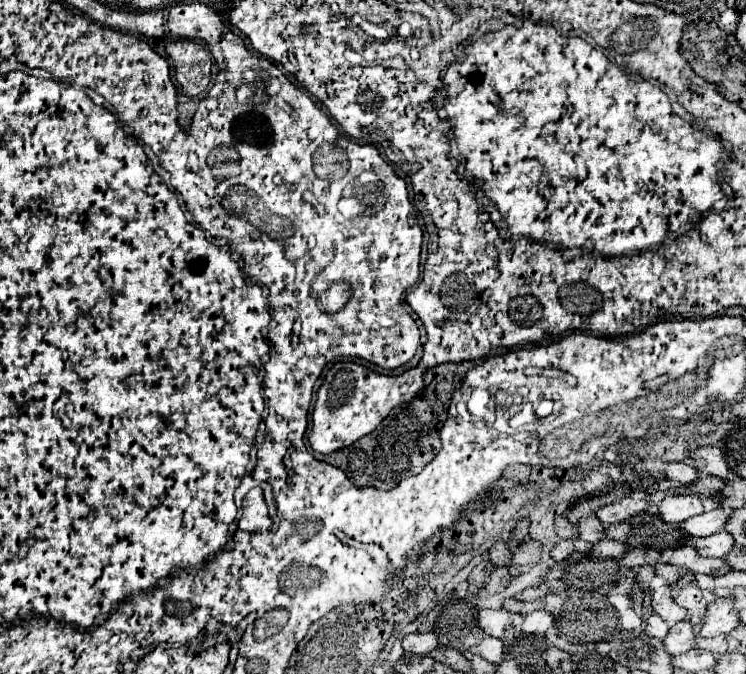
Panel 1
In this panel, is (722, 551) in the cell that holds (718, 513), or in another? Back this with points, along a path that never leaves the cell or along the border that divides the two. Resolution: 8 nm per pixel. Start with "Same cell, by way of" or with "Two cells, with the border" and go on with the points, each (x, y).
Two cells, with the border (694, 539), (709, 537), (712, 536), (714, 533), (719, 533), (720, 531), (724, 530)

